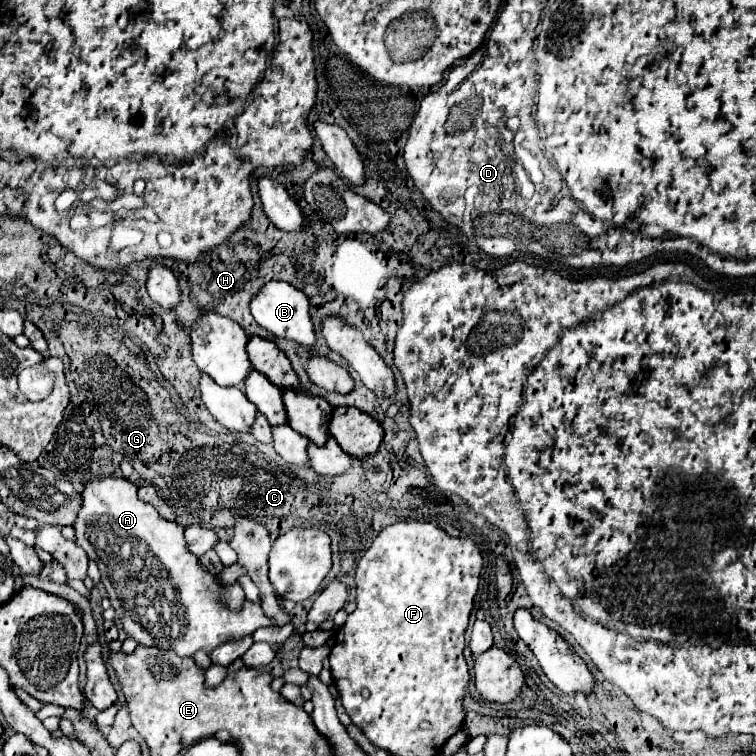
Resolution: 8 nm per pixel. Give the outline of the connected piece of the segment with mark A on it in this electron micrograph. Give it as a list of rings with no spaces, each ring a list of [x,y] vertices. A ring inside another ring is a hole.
[[[110,476],[110,478],[92,478],[92,480],[84,486],[84,490],[82,490],[82,508],[80,508],[78,520],[76,520],[76,524],[74,524],[76,544],[86,550],[88,558],[96,560],[96,564],[98,564],[98,568],[100,568],[100,574],[102,574],[102,584],[104,584],[104,588],[106,588],[106,592],[108,592],[108,598],[110,598],[110,602],[112,602],[112,608],[116,610],[116,616],[120,616],[120,620],[122,620],[122,628],[124,628],[126,636],[128,636],[128,638],[134,638],[138,644],[156,646],[156,648],[166,648],[166,650],[176,652],[180,658],[192,658],[192,656],[194,656],[196,652],[200,652],[200,650],[204,650],[206,654],[210,654],[212,650],[216,650],[218,646],[226,644],[228,640],[238,640],[238,638],[244,638],[244,636],[252,634],[252,632],[254,632],[256,628],[260,628],[260,626],[270,626],[270,620],[264,616],[260,604],[250,602],[250,600],[244,600],[242,610],[240,610],[240,612],[232,612],[232,610],[226,606],[226,602],[222,602],[222,596],[224,596],[225,593],[224,588],[219,587],[215,583],[216,578],[214,578],[214,574],[211,575],[209,572],[206,572],[202,566],[200,566],[198,558],[188,550],[188,544],[186,544],[186,538],[184,538],[184,528],[182,528],[180,524],[176,524],[176,522],[168,522],[168,520],[160,518],[152,504],[146,504],[146,502],[142,502],[142,500],[138,498],[136,490],[138,490],[138,488],[136,488],[132,482],[128,482],[126,478],[112,478],[112,476]]]

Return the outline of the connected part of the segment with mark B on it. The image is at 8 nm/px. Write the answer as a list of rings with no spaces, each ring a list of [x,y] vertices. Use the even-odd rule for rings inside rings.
[[[268,282],[254,298],[252,298],[252,316],[254,320],[266,328],[274,338],[292,340],[304,348],[312,348],[316,342],[314,322],[310,316],[310,300],[304,292],[294,288],[288,282]]]

